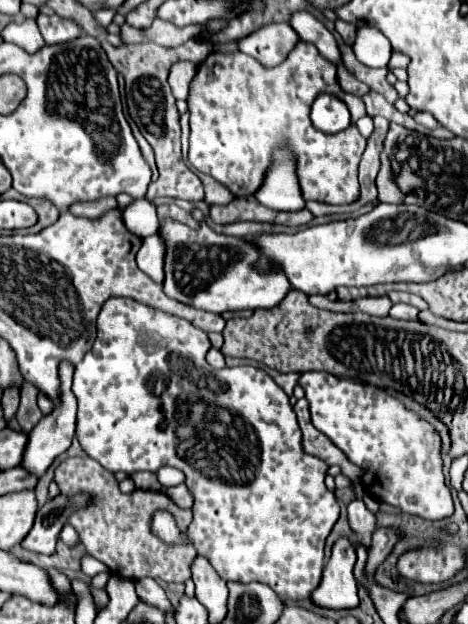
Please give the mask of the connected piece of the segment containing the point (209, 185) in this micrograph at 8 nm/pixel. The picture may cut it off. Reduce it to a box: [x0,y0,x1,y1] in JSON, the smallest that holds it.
[194,170,234,205]

